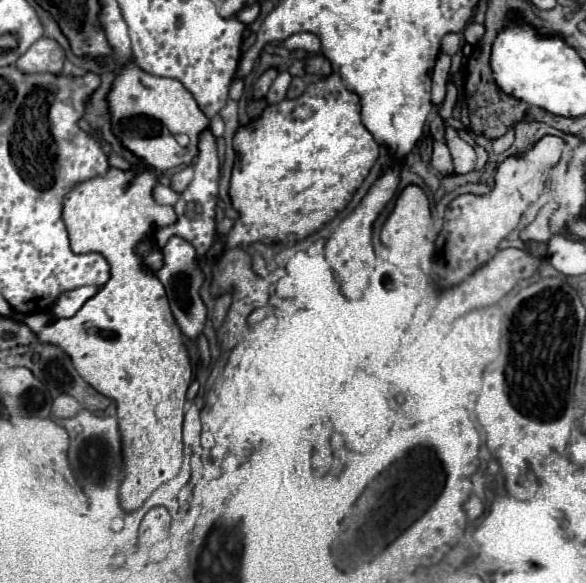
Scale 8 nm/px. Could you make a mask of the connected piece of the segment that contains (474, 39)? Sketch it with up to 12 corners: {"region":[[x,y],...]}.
{"region":[[470,24],[464,32],[467,43],[475,46],[484,34],[482,26]]}

